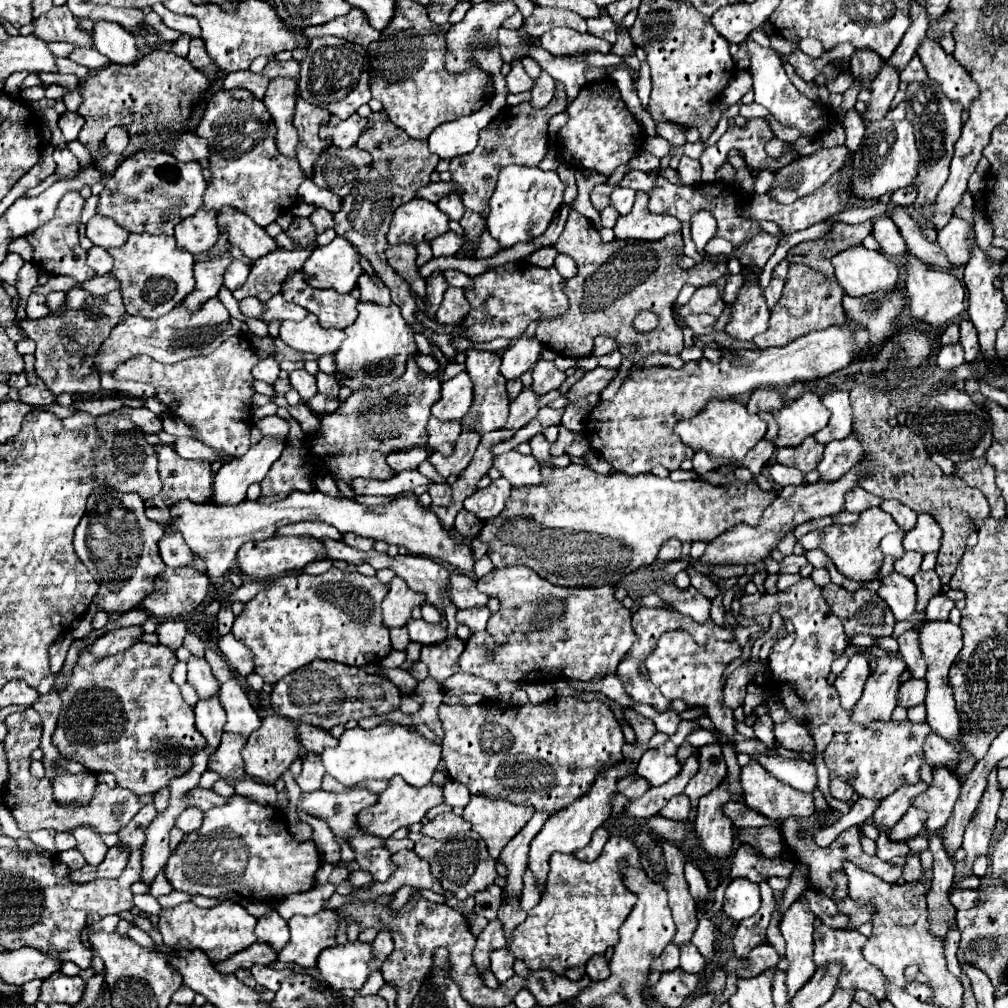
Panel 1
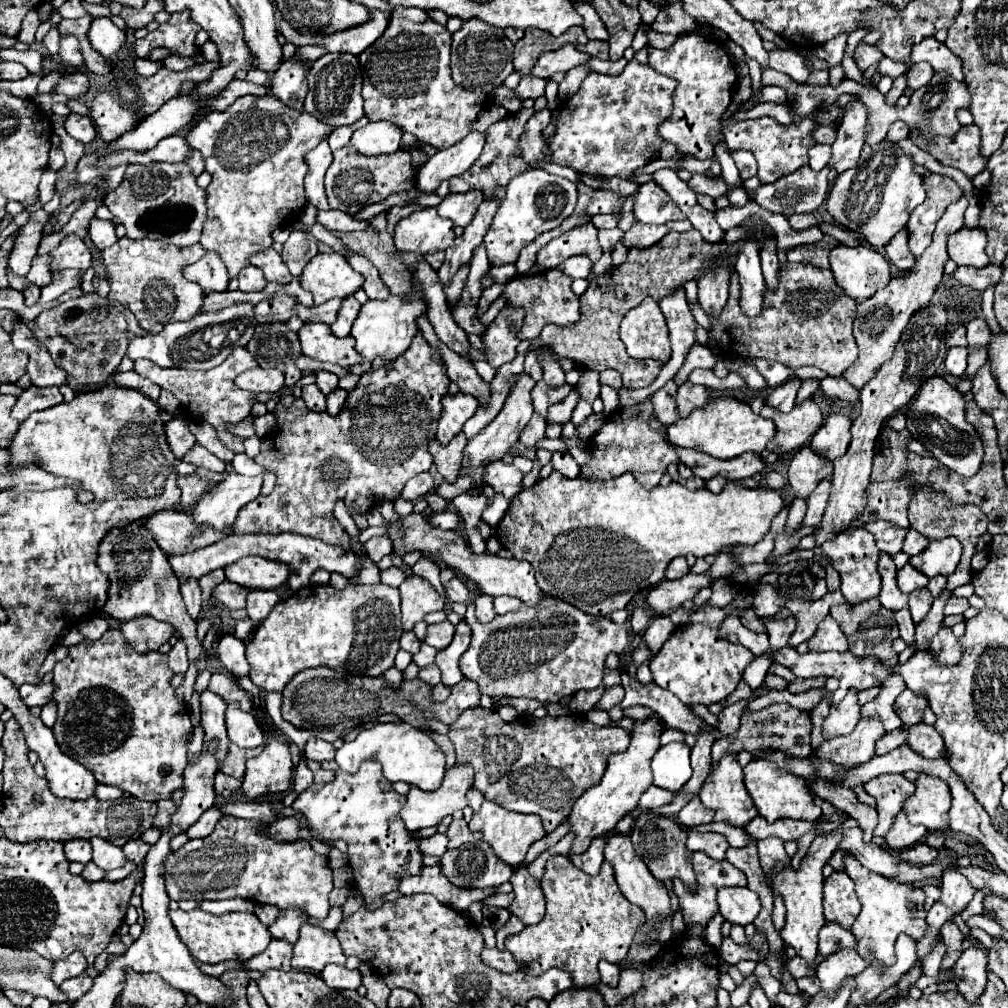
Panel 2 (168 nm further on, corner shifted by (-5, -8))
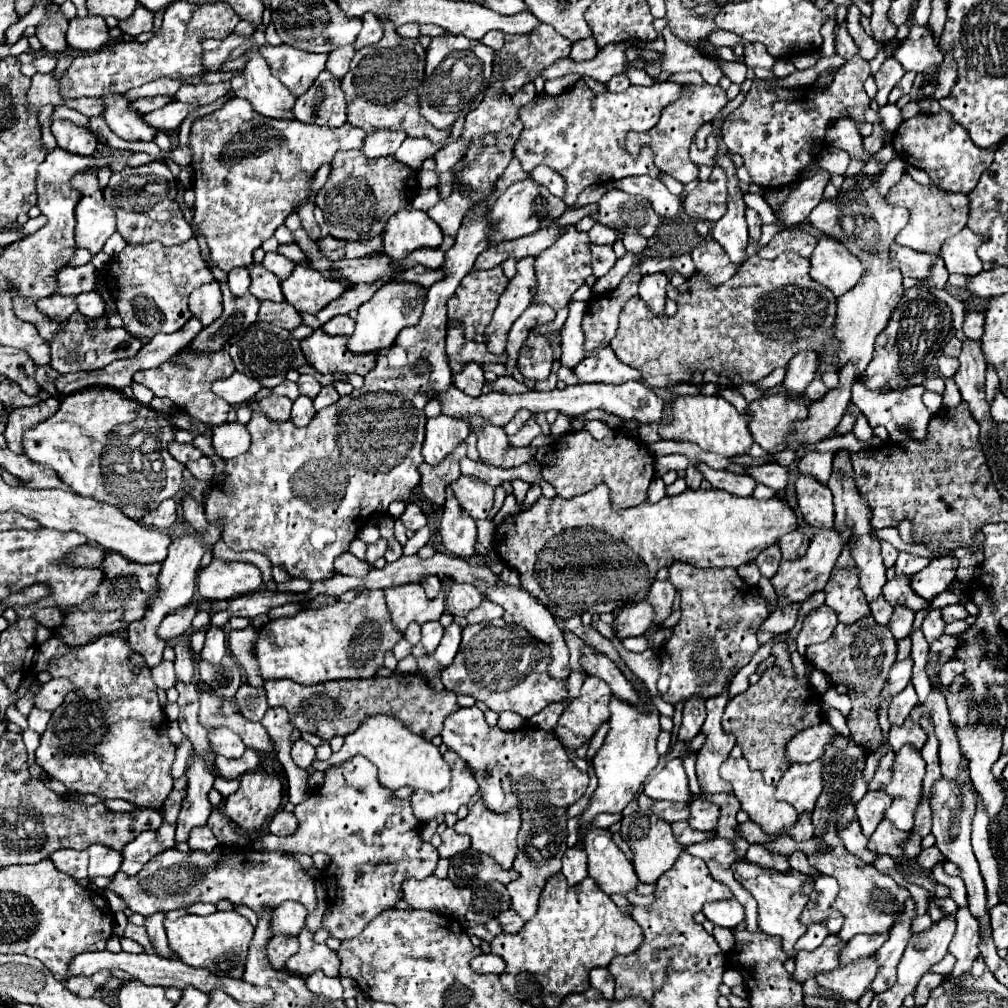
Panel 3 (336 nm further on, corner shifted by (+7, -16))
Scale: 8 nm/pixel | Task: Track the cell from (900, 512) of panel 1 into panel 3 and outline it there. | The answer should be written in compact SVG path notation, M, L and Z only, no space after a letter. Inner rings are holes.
M899 552L899 558L895 562L895 570L897 570L897 576L913 576L915 572L921 572L929 562L931 562L929 558L913 556L909 552Z

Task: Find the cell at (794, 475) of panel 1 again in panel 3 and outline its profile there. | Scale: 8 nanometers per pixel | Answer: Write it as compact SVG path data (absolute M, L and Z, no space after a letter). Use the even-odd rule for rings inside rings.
M703 462L697 464L697 470L703 474L705 480L709 480L713 484L713 488L721 488L721 490L727 490L727 492L737 494L737 496L753 494L753 488L757 484L751 476L733 474L733 472L727 472L727 470L713 470Z

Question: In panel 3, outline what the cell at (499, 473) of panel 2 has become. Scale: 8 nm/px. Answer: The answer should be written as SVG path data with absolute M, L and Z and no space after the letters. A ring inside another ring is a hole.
M461 476L451 484L451 490L465 514L469 514L473 520L487 518L493 508L493 488L477 478Z

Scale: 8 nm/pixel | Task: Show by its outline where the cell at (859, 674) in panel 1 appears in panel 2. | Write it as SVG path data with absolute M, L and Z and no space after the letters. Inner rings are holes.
M851 688L847 692L847 696L841 700L841 704L831 706L831 712L823 724L823 734L827 740L833 736L849 734L857 726L857 722L861 718L861 704L859 704L857 694L859 692L855 688Z

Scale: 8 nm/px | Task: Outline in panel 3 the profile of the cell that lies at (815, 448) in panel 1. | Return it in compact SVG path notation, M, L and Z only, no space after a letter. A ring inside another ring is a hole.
M797 476L797 502L805 520L815 528L833 526L833 500L825 484L809 476Z

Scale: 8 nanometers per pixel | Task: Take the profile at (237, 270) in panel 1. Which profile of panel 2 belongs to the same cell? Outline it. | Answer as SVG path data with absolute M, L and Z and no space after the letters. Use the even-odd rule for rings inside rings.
M245 266L239 276L239 290L241 292L257 292L257 290L263 290L267 286L267 280L263 276L263 272L255 266Z

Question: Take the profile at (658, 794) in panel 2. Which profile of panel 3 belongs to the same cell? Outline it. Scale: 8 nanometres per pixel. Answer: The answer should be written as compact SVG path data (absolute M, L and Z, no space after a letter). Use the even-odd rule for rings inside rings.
M657 800L657 802L653 802L653 812L655 812L659 818L663 818L665 822L687 820L687 818L689 818L689 804L685 804L685 802Z

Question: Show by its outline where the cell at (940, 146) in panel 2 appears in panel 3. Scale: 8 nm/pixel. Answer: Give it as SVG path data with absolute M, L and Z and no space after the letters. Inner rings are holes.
M945 110L939 114L921 112L909 120L903 120L893 138L893 148L903 162L925 170L935 186L947 192L963 194L969 194L977 186L981 174L989 168L989 156L993 156L999 146L1001 144L993 144L993 148L977 148L971 142L969 132Z

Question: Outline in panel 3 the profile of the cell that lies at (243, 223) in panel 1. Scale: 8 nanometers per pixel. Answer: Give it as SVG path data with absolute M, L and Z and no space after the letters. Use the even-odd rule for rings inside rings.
M253 264L249 268L249 272L251 272L249 292L253 296L257 296L259 300L273 300L273 302L281 302L283 300L281 280L273 272L263 268L261 264Z

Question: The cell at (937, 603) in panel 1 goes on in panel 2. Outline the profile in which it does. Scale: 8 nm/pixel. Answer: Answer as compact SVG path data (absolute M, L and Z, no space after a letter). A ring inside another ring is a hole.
M951 596L947 600L947 604L945 604L945 616L947 614L963 614L967 608L969 608L967 598L955 598L955 596Z

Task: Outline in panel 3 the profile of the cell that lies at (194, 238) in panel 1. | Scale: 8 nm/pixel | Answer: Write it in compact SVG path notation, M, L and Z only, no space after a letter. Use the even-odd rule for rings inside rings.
M213 282L213 284L205 284L205 286L197 288L189 298L189 308L191 308L193 316L201 320L203 328L213 324L213 320L217 316L221 316L221 312L223 312L219 284Z

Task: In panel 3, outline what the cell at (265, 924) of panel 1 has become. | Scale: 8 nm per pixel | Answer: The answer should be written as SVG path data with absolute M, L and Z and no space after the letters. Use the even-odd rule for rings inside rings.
M285 902L275 908L275 916L271 922L273 934L299 934L305 928L305 906L297 902Z

